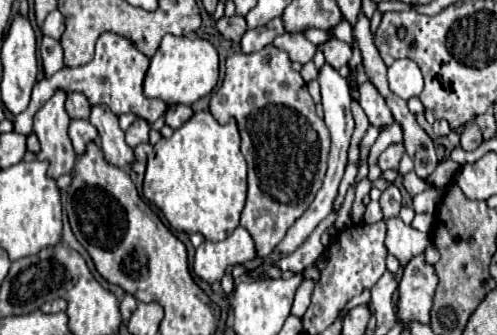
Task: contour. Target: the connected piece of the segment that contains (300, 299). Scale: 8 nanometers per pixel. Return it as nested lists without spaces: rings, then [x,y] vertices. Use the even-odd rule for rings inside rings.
[[[313,278],[303,280],[301,288],[299,288],[297,294],[295,294],[295,302],[293,302],[291,314],[299,316],[299,318],[305,314],[305,310],[307,310],[307,306],[309,306],[309,300],[311,300],[311,290],[315,288],[315,284],[317,284],[317,280],[313,280]]]

